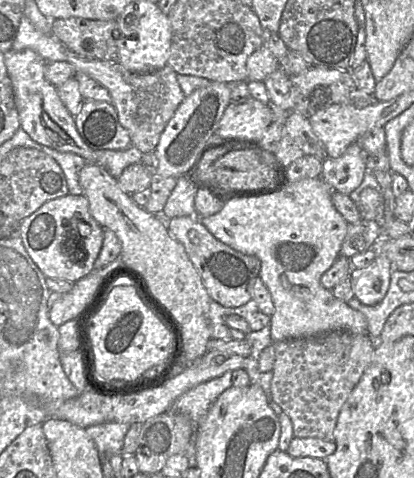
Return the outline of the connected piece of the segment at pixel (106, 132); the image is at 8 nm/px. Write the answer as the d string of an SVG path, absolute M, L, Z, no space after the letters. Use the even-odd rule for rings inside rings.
M84 100L80 112L74 119L80 136L94 150L124 150L131 146L129 133L120 124L117 110L110 102Z

